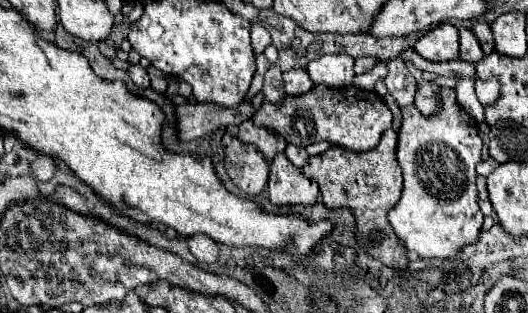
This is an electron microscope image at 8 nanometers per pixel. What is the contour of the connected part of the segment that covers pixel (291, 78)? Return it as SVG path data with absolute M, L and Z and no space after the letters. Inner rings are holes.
M295 66L291 70L287 70L283 74L283 82L285 82L285 92L289 96L299 96L305 94L307 90L311 90L311 86L315 86L307 74L307 68L303 66Z

